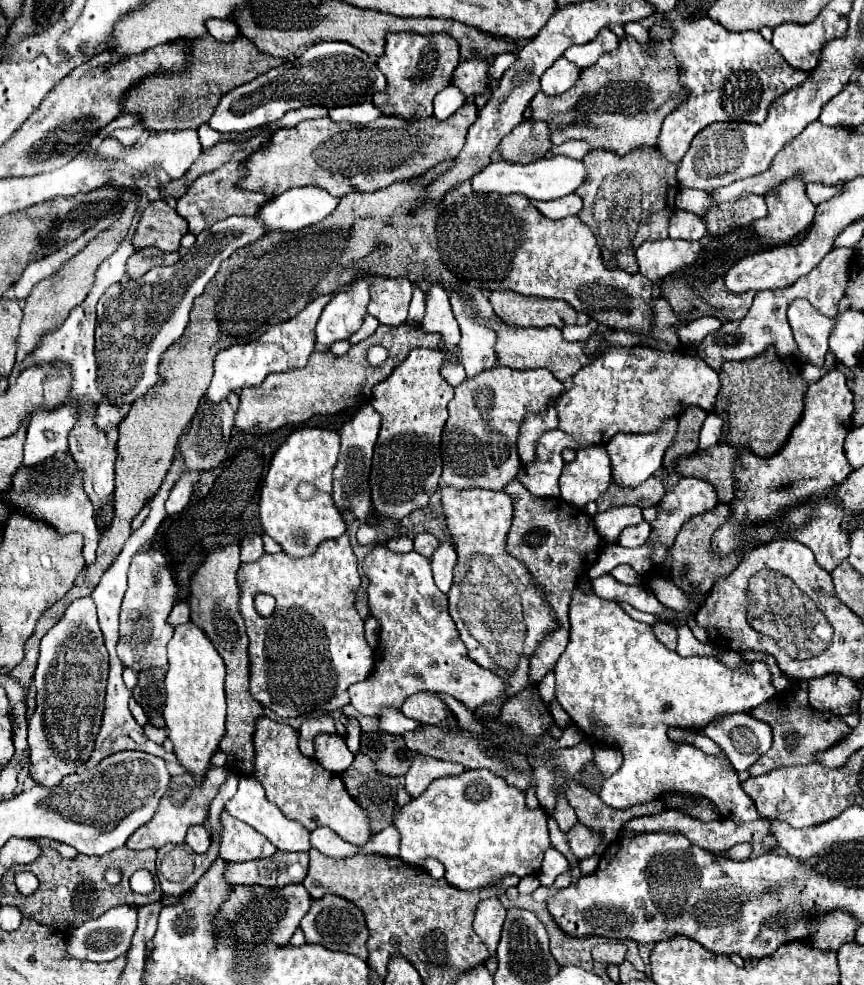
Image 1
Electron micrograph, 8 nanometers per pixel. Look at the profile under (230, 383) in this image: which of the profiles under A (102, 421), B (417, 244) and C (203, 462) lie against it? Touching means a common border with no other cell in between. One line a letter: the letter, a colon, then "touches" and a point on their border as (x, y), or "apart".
A: apart
B: touches (259, 337)
C: touches (223, 399)

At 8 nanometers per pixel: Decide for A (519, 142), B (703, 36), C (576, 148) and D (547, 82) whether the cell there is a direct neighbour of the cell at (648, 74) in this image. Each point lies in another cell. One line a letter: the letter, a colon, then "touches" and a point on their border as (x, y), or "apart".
A: touches (548, 125)
B: touches (678, 79)
C: touches (575, 139)
D: touches (565, 91)

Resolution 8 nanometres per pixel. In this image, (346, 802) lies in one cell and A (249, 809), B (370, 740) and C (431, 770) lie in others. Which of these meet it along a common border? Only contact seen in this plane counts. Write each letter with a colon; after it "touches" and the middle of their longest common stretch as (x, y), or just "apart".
A: touches (278, 806)
B: apart
C: apart

